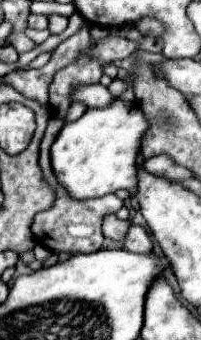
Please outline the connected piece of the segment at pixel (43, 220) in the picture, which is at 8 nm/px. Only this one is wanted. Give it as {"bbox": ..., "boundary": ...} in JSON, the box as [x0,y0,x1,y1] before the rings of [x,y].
{"bbox":[31,117,125,253],"boundary":[[[51,117],[43,141],[41,141],[41,149],[39,149],[39,167],[45,175],[45,181],[55,189],[55,205],[47,211],[38,212],[31,225],[31,231],[36,239],[41,243],[45,243],[47,249],[57,251],[57,253],[93,253],[101,249],[103,243],[103,233],[101,233],[101,223],[103,217],[117,213],[125,203],[117,197],[117,195],[107,195],[101,199],[91,199],[91,201],[75,201],[71,197],[67,197],[65,189],[61,185],[57,185],[55,175],[51,171],[51,163],[49,163],[49,147],[53,143],[53,139],[57,137],[57,133],[61,131],[63,121],[59,121],[57,117]]]}

